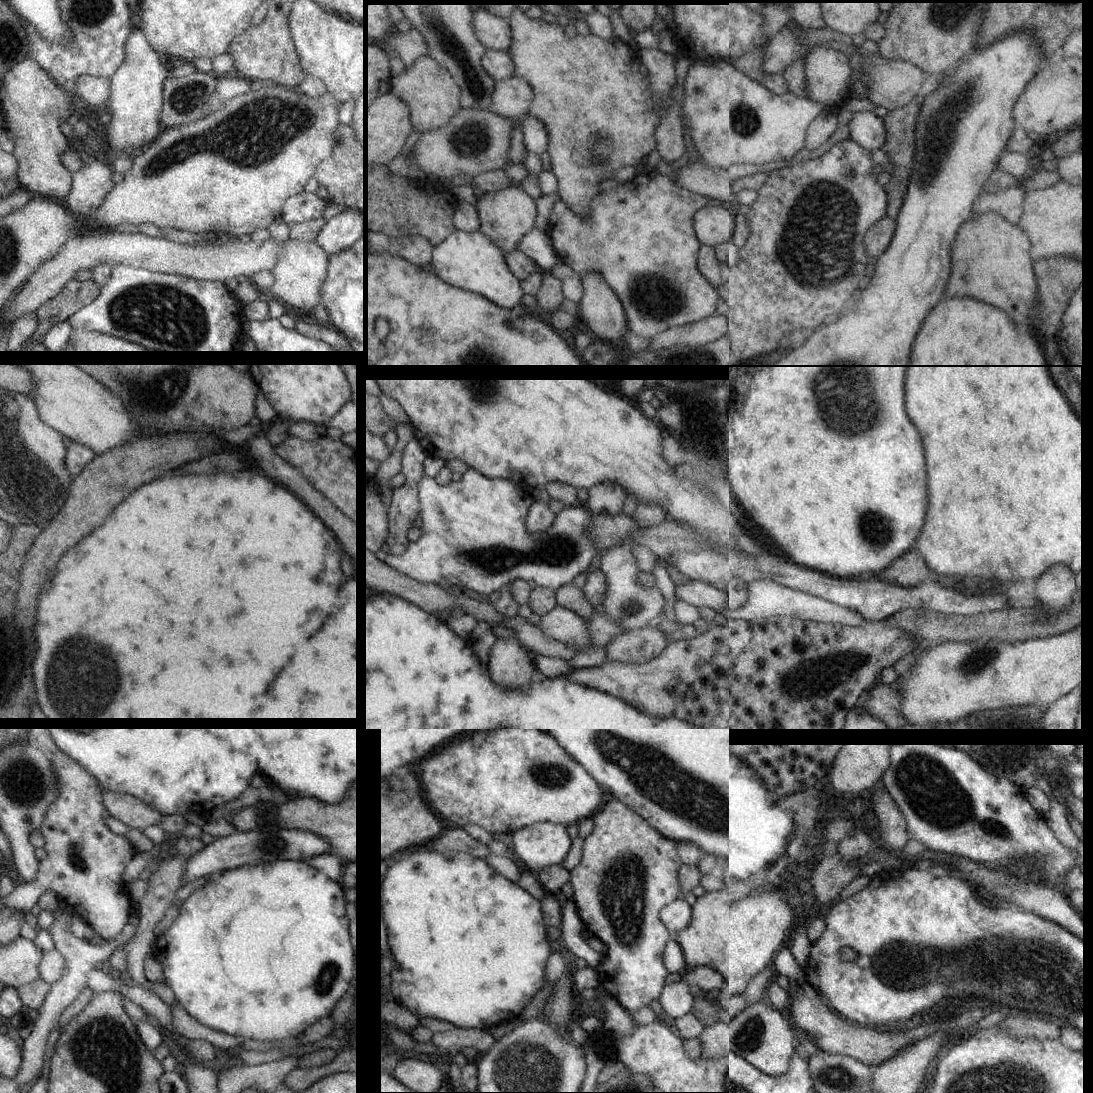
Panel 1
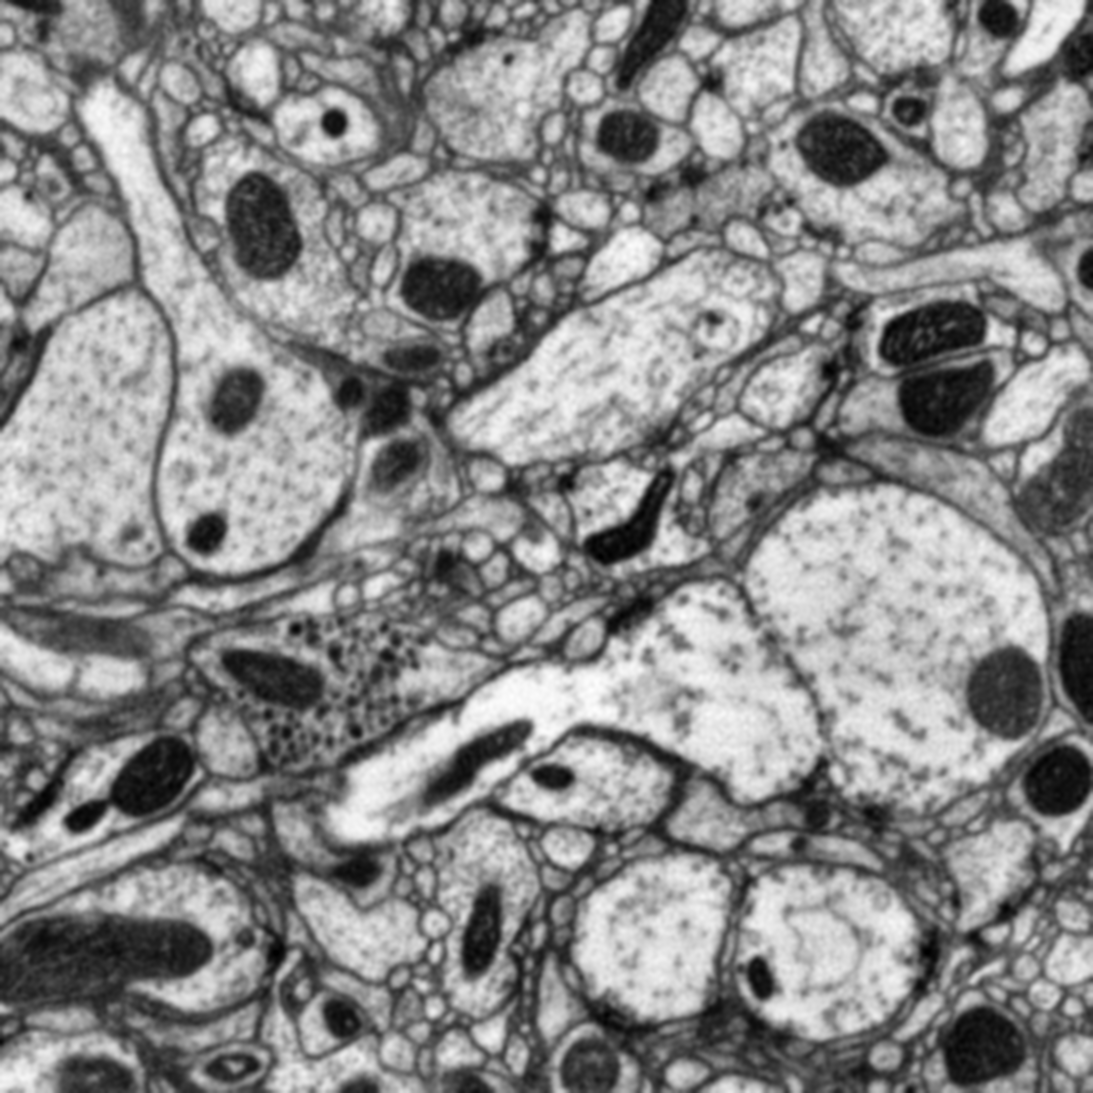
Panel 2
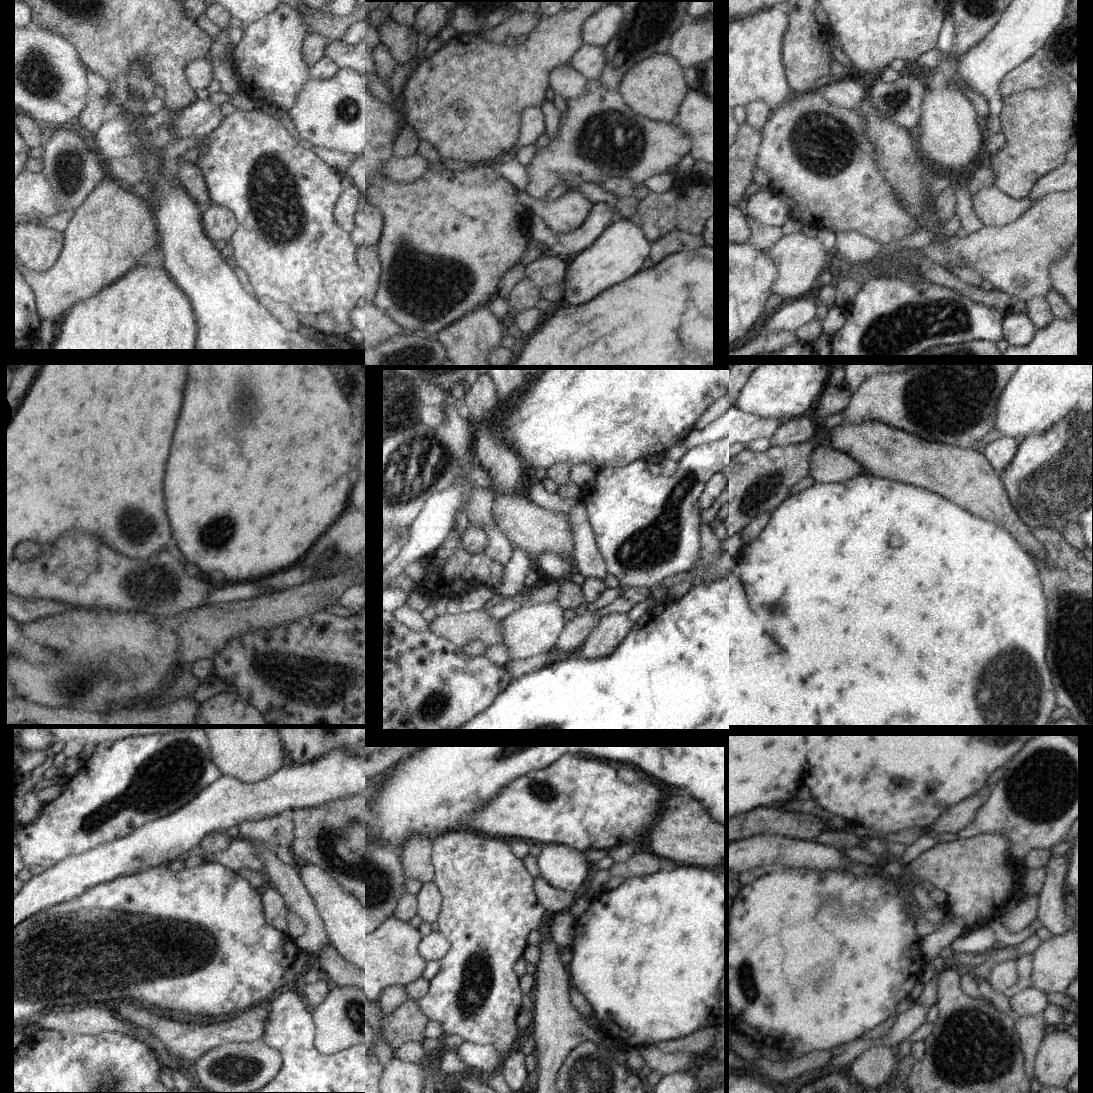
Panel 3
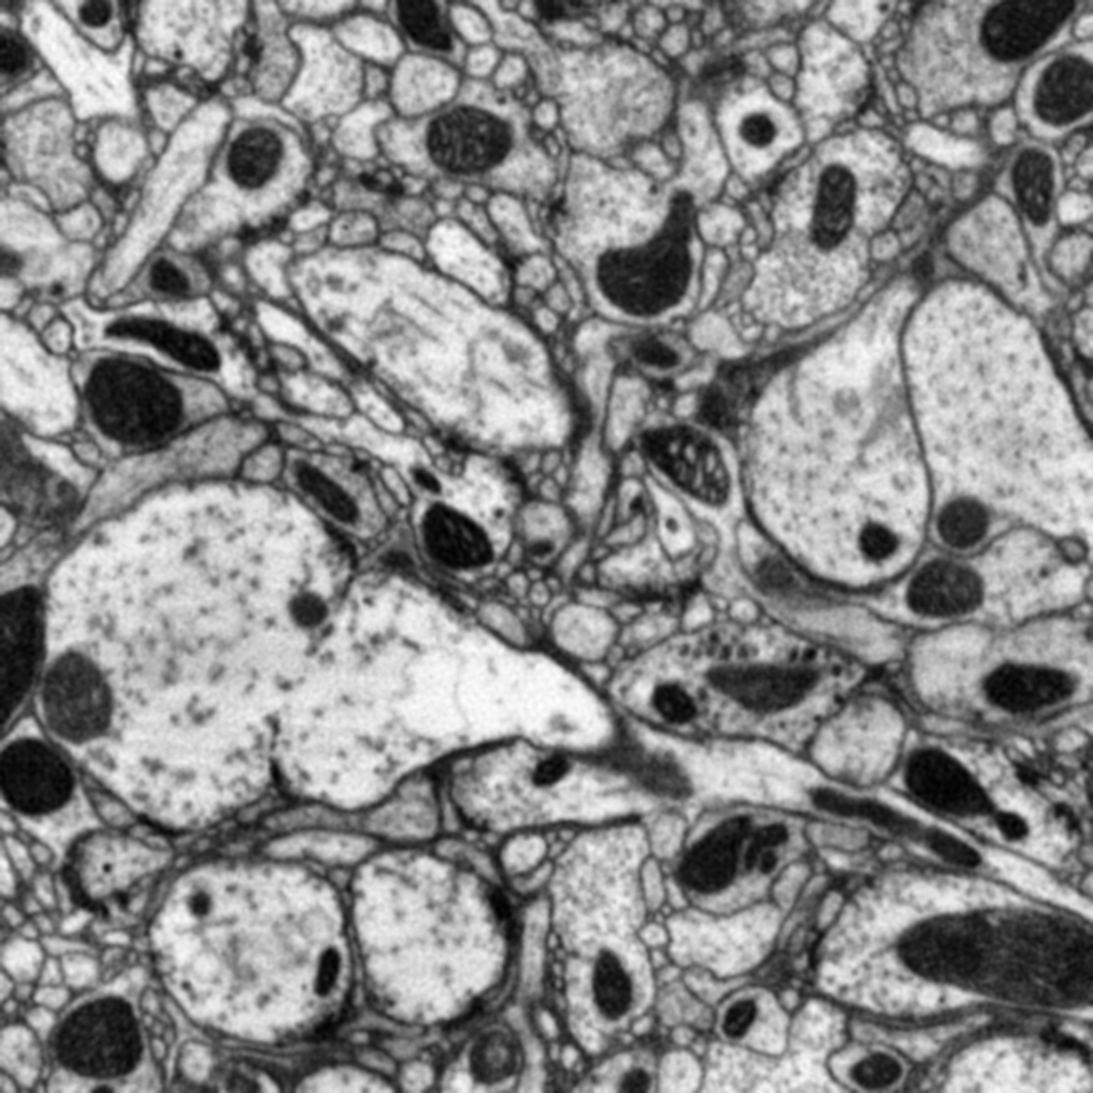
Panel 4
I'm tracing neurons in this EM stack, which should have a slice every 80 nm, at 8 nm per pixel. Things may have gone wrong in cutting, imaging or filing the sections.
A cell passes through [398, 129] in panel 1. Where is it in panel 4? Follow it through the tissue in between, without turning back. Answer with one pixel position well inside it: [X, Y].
[354, 138]

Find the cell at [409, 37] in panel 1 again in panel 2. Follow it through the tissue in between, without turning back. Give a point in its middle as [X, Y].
[698, 41]

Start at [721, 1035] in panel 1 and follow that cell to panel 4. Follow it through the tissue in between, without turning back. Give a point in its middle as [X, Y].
[679, 1074]

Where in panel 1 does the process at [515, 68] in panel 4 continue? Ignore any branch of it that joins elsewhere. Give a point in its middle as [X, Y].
[511, 97]

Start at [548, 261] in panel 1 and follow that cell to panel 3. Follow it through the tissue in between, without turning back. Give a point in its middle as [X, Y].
[599, 217]

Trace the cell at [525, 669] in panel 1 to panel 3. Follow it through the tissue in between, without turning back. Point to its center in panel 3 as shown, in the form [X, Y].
[612, 628]

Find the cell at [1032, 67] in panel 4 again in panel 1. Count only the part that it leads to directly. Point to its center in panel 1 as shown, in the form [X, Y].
[1060, 93]

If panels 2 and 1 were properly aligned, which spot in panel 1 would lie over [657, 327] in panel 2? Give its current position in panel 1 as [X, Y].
[438, 331]

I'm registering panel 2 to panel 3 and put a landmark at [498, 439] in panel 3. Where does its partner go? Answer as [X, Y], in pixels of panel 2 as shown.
[480, 433]

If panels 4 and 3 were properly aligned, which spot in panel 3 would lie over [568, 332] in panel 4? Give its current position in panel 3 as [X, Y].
[508, 333]

